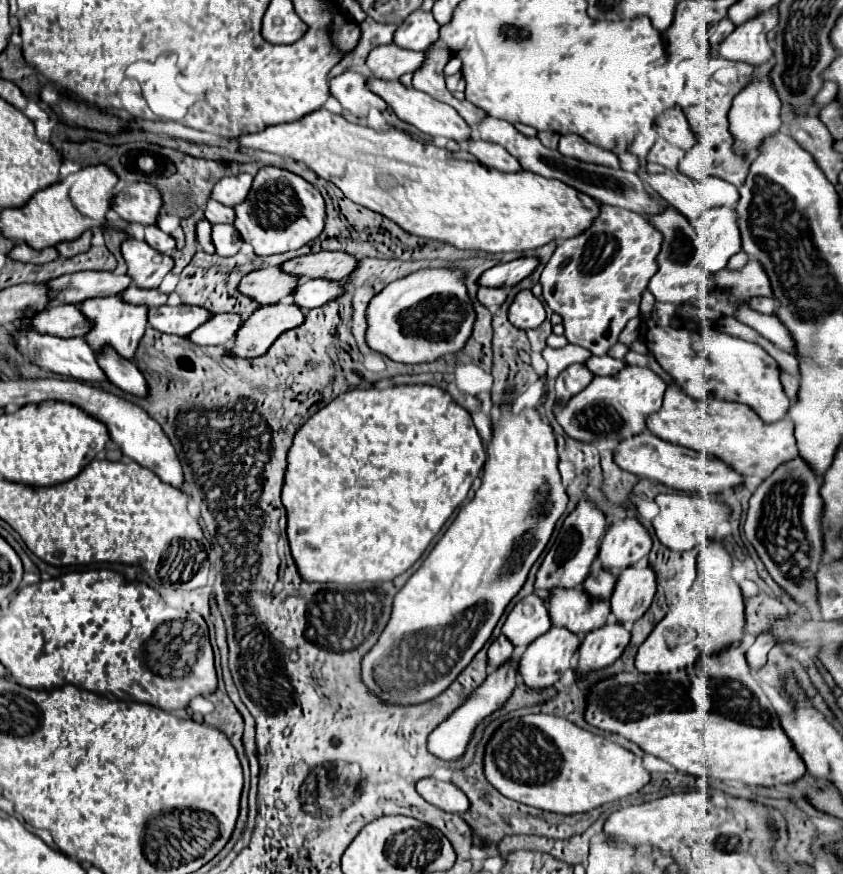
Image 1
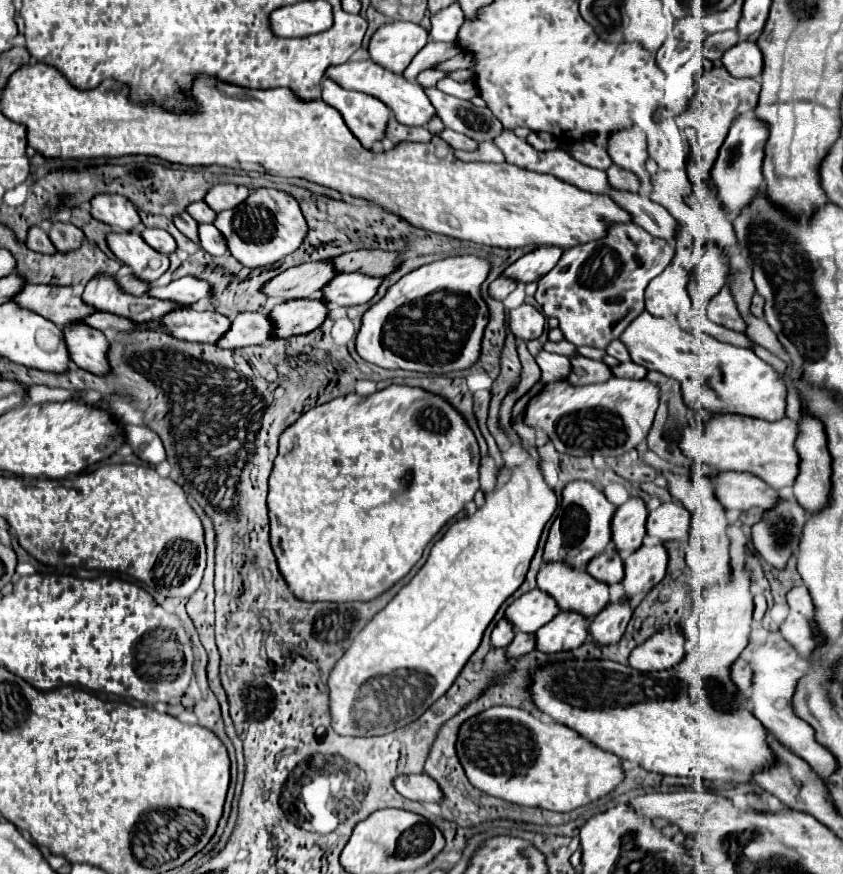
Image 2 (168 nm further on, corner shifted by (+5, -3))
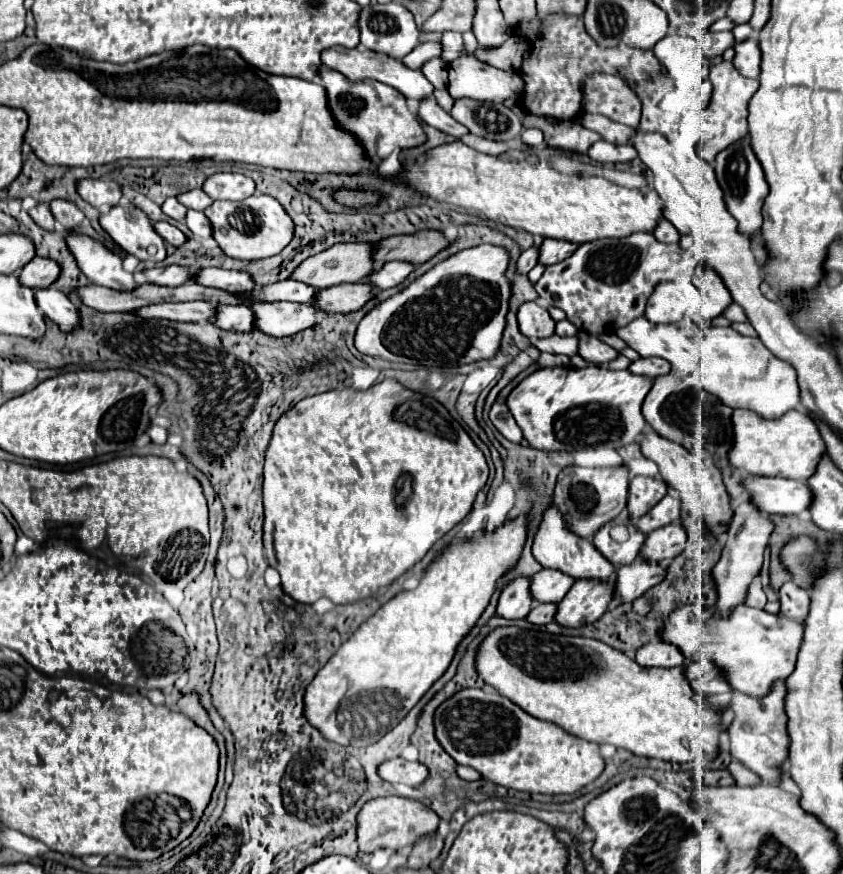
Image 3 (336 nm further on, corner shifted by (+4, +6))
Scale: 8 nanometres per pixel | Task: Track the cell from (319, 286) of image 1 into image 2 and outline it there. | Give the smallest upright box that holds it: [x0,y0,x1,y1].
[320,272,382,306]

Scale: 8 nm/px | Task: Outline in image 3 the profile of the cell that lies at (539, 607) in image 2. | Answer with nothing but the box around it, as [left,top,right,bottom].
[533,569,575,603]

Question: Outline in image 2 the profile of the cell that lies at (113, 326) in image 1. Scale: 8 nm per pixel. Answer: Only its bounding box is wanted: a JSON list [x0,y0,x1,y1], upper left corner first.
[82,276,176,324]

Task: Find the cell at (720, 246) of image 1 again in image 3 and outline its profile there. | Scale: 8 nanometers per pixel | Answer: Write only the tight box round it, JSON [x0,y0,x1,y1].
[695,267,733,327]

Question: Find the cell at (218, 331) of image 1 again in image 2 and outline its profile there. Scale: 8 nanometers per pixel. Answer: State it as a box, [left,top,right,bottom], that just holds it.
[216,312,272,348]

